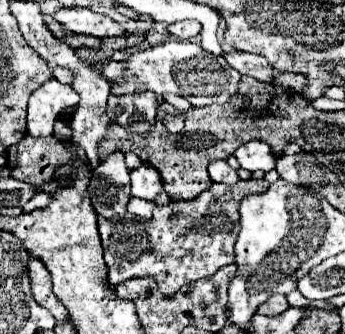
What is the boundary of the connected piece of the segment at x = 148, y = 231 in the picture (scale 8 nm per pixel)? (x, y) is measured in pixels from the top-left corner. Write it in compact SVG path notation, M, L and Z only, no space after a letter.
M264 179L238 181L230 187L224 183L212 183L190 201L156 205L150 219L140 219L130 213L118 219L104 219L98 215L98 231L102 237L110 285L116 287L134 277L152 277L162 295L174 295L182 285L214 275L214 271L234 261L234 243L240 231L240 201L248 195L266 191L268 183Z

